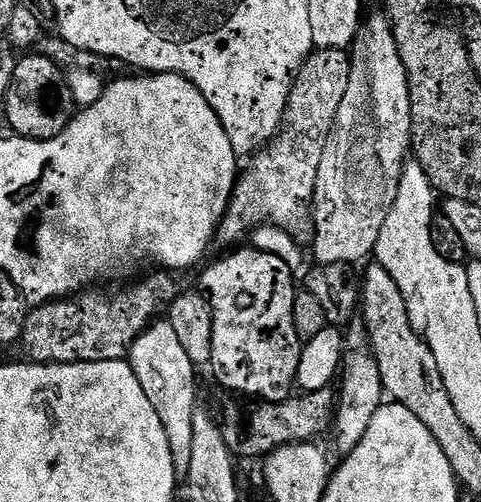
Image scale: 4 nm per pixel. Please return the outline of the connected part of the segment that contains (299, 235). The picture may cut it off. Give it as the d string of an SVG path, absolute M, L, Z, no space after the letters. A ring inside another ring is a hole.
M323 49L312 51L295 76L295 85L291 88L287 109L283 115L283 124L279 133L266 148L259 149L250 157L247 169L235 181L235 189L231 192L231 201L227 210L219 219L217 229L218 243L239 246L250 237L256 228L274 226L284 228L300 246L307 246L315 239L315 218L313 201L317 174L321 166L321 154L325 150L325 142L331 133L333 122L337 118L337 106L341 106L341 98L345 98L345 89L349 86L351 73L351 57L344 49Z

